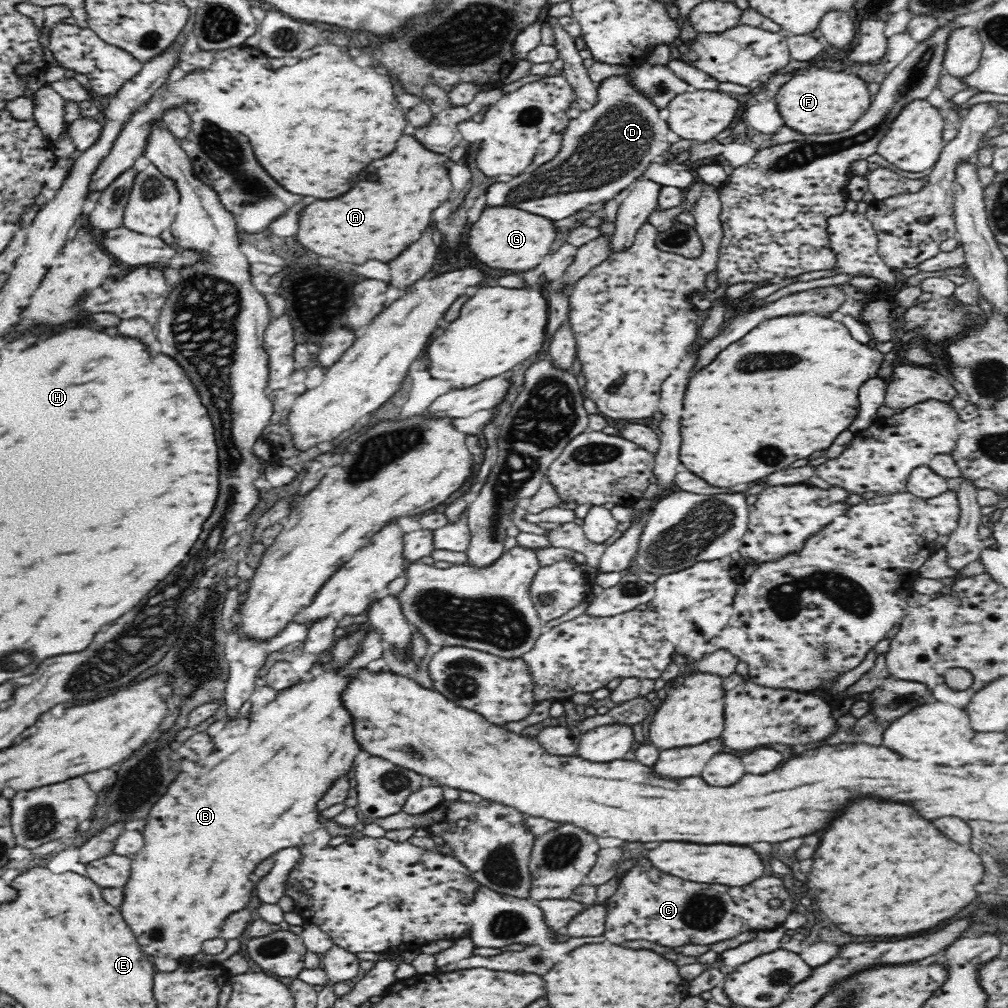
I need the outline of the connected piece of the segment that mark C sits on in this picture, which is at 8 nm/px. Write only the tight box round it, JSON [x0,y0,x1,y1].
[604,858,793,948]

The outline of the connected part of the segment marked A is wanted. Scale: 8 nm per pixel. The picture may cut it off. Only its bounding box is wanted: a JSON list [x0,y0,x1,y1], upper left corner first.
[298,136,452,262]

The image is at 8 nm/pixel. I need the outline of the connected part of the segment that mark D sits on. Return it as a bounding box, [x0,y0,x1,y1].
[484,66,673,221]

